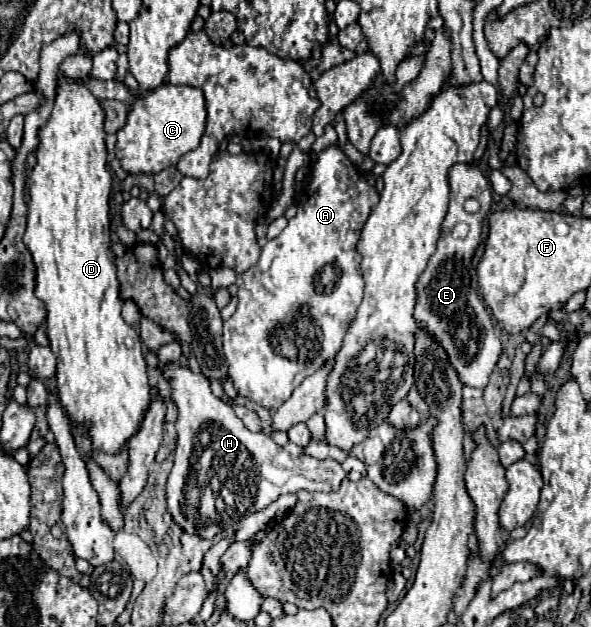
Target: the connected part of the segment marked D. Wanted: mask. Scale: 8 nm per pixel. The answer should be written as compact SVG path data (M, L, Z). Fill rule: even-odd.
M65 76L57 78L57 94L55 94L55 106L53 112L49 116L49 120L45 122L45 126L39 128L37 138L39 138L39 146L35 150L37 156L37 164L31 170L29 176L29 202L27 202L27 232L23 236L23 242L27 244L27 248L33 254L33 262L37 266L37 288L35 294L39 300L45 302L47 306L47 336L49 336L49 348L53 350L53 354L57 356L57 388L59 388L59 400L63 406L63 412L67 414L67 418L71 422L77 424L85 424L91 422L91 428L87 430L87 436L91 438L91 446L93 450L105 452L105 454L119 454L121 448L129 442L129 438L133 434L137 434L143 416L151 404L151 396L149 396L149 380L147 380L147 362L143 358L143 350L141 350L141 340L139 340L139 332L129 326L123 318L121 318L121 304L123 300L117 294L117 276L115 276L115 254L111 252L111 238L109 238L109 192L112 191L113 176L107 166L107 148L105 148L105 130L103 130L103 122L105 122L105 112L101 108L101 102L93 96L93 92L81 82L81 80L71 80Z

